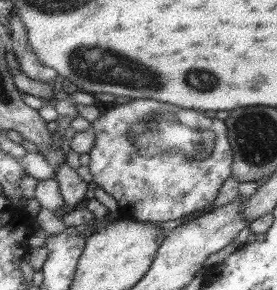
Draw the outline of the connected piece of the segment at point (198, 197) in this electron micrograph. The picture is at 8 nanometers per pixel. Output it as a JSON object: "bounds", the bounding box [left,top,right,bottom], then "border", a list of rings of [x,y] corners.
{"bounds":[89,100,232,222],"border":[[[133,100],[129,104],[106,107],[106,112],[90,123],[95,142],[89,155],[89,173],[95,185],[103,189],[117,203],[127,218],[143,222],[167,222],[189,216],[191,212],[212,205],[230,176],[232,151],[225,136],[225,124],[219,118],[207,118],[207,114],[191,114],[195,110],[183,110],[163,102]]]}

